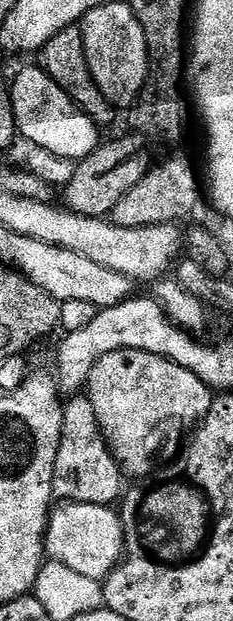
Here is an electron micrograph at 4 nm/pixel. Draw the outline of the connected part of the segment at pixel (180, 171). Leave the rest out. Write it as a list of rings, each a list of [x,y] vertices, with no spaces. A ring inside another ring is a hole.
[[[178,155],[169,156],[172,158],[160,165],[155,164],[146,173],[146,177],[120,199],[110,214],[110,221],[113,224],[122,228],[175,224],[181,222],[180,219],[188,216],[195,209],[198,203],[199,174],[197,177],[188,158],[174,156]]]

